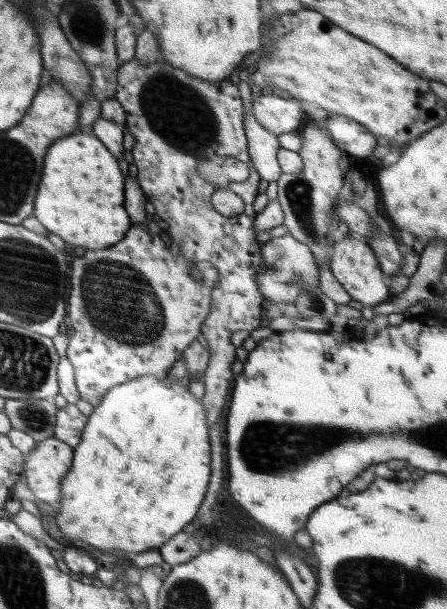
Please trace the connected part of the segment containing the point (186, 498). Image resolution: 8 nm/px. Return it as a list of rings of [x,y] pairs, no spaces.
[[[146,375],[111,388],[89,415],[81,441],[74,447],[72,467],[63,479],[62,500],[55,517],[59,531],[65,537],[81,539],[101,551],[119,549],[138,554],[167,543],[196,519],[196,513],[205,501],[211,475],[207,424],[205,404],[195,399],[179,381]]]

